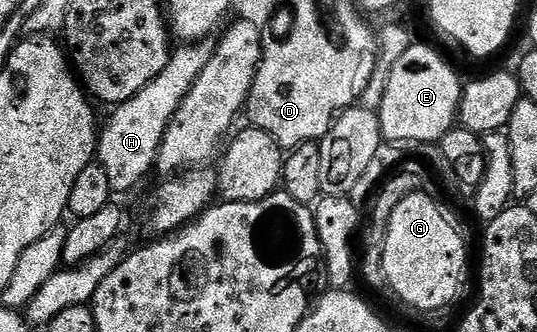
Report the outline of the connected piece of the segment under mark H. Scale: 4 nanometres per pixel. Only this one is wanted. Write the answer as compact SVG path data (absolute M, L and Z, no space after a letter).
M210 40L179 47L173 51L166 68L146 88L113 109L115 111L99 133L96 158L100 166L106 169L110 188L115 195L120 196L136 187L148 170L150 172L155 167L156 154L174 112L210 62L214 50L215 43Z

